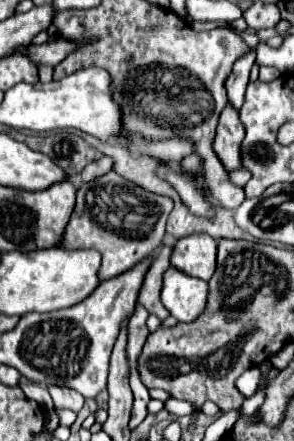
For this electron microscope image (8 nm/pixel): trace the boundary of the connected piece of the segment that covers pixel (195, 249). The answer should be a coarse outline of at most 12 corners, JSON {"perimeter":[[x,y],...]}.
{"perimeter":[[209,235],[177,241],[173,267],[209,281],[217,241]]}

